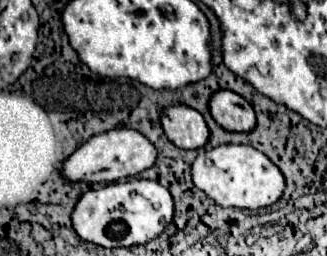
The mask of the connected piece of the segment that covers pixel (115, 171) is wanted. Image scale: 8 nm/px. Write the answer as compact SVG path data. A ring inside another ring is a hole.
M115 128L83 142L69 158L63 160L63 178L69 182L117 182L121 178L137 176L145 168L151 168L157 158L155 146L131 128Z

